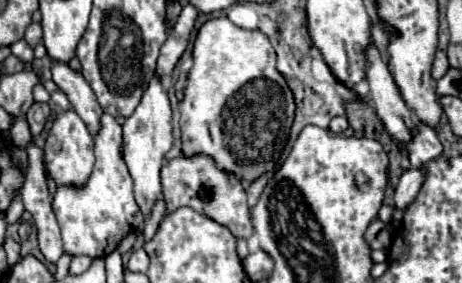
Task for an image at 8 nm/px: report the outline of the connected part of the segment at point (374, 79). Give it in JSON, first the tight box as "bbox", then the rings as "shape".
{"bbox":[366,43,416,141],"shape":[[[370,43],[366,49],[366,61],[368,61],[366,79],[370,83],[372,103],[374,103],[378,117],[382,119],[386,131],[394,139],[408,141],[408,133],[412,133],[412,125],[416,125],[416,121],[410,117],[410,109],[406,107],[388,71],[388,65],[382,59],[380,49],[374,43]]]}

